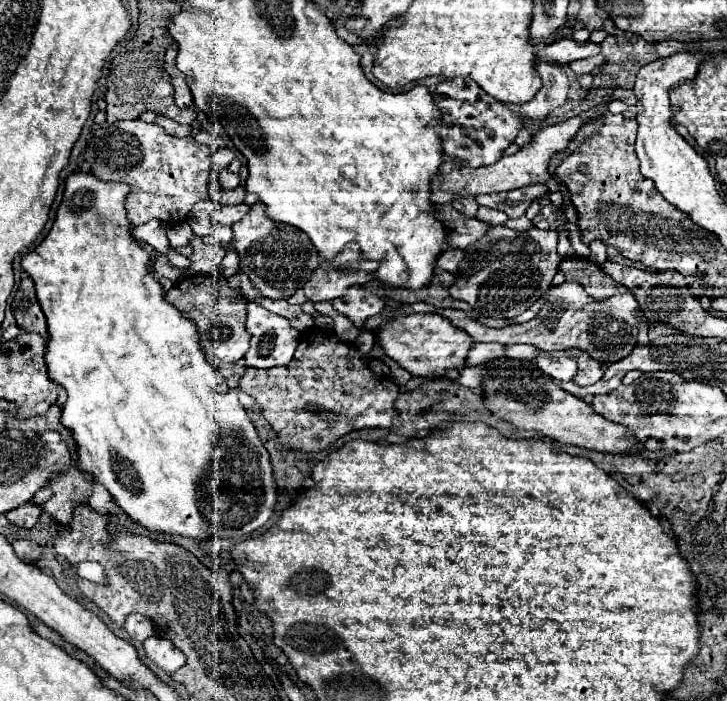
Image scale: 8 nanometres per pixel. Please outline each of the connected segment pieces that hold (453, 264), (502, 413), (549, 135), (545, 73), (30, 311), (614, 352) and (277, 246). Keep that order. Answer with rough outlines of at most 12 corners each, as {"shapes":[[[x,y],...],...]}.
{"shapes":[[[450,245],[438,255],[436,265],[454,273],[464,257],[462,249]],[[534,361],[484,363],[486,409],[518,431],[626,453],[640,443]],[[592,109],[542,129],[516,155],[478,169],[444,161],[432,177],[432,205],[544,183]],[[540,63],[542,87],[520,111],[542,121],[566,101],[570,81],[564,67]],[[30,277],[20,281],[10,307],[20,329],[48,335]],[[580,281],[550,289],[540,313],[492,329],[438,315],[474,341],[580,349],[616,363],[638,339],[632,293],[596,301]],[[262,201],[232,225],[260,295],[302,305],[320,263],[310,237]]]}

